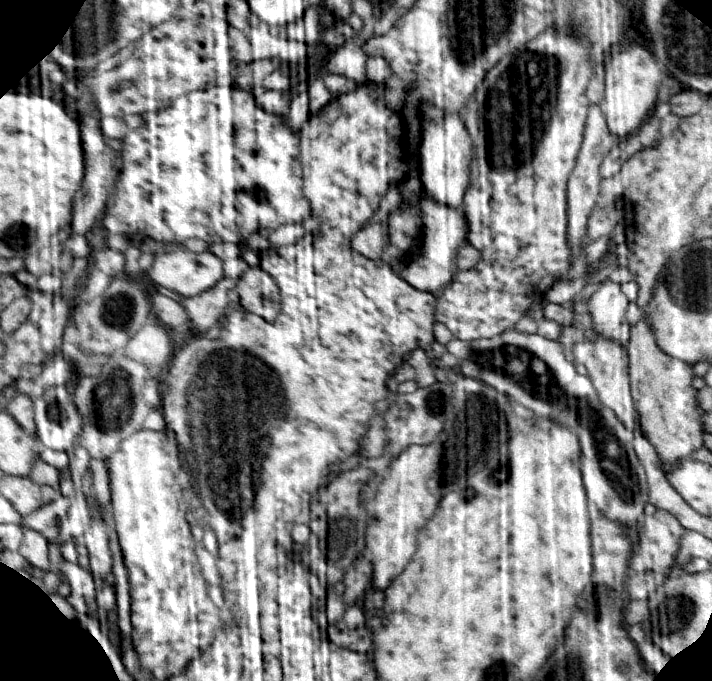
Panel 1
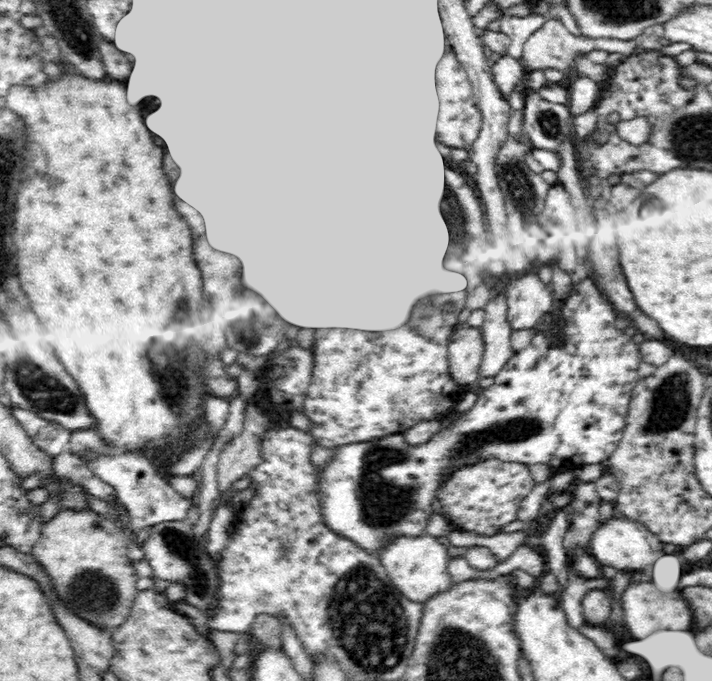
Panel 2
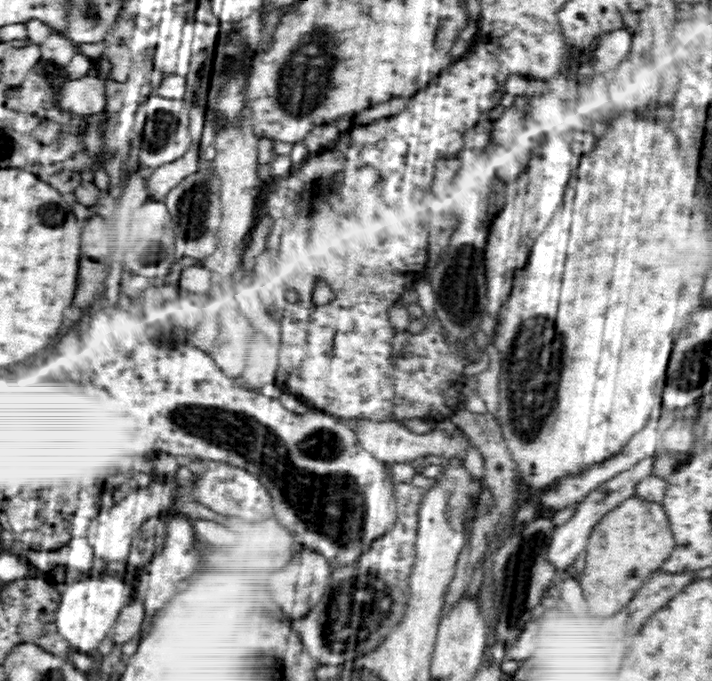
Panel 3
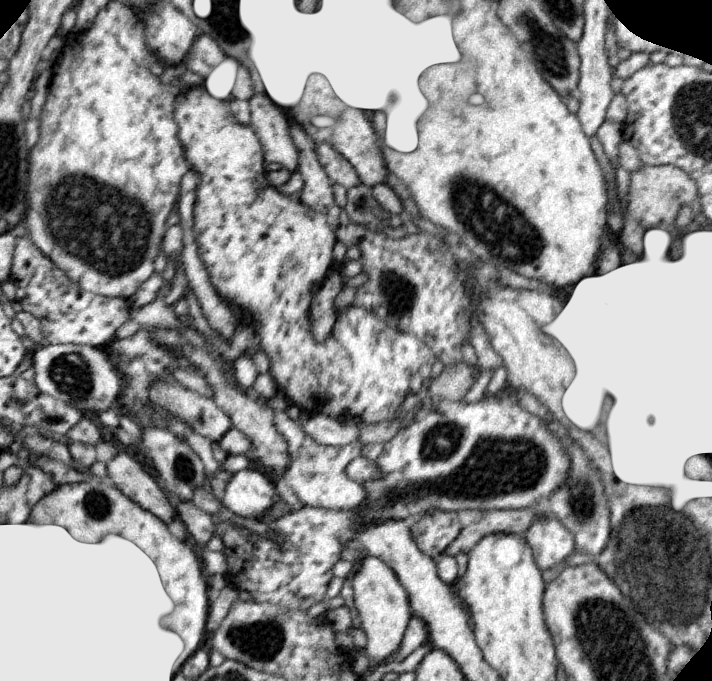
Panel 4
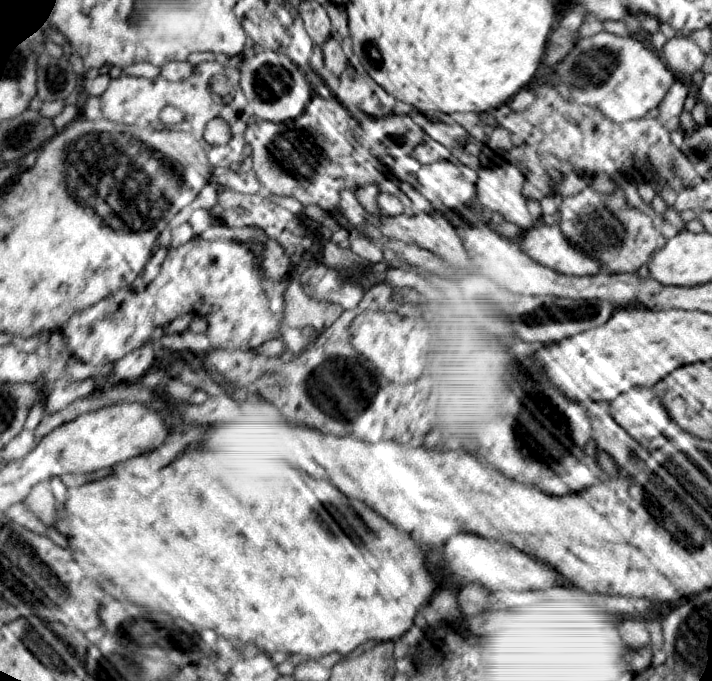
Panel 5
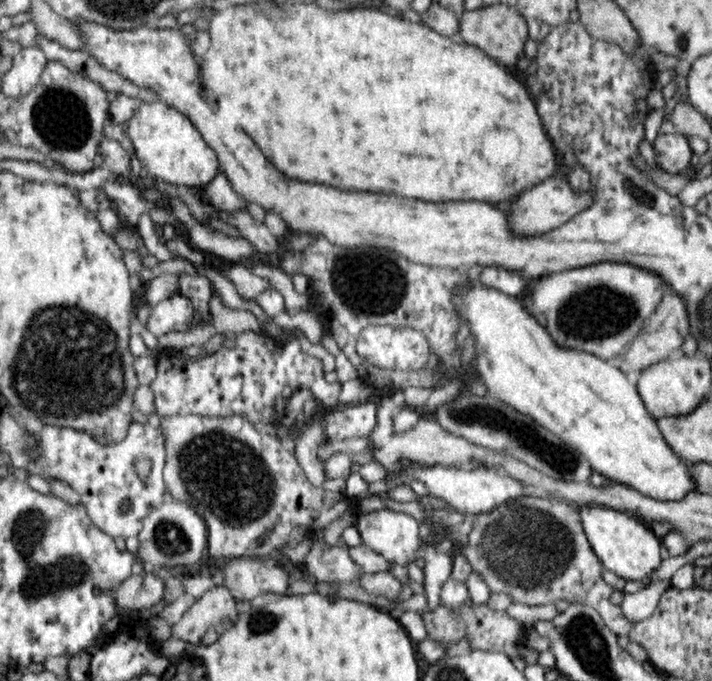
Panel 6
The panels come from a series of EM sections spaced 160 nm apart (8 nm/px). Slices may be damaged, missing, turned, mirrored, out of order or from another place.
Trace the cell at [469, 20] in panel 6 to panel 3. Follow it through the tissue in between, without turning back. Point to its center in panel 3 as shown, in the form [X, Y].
[635, 538]

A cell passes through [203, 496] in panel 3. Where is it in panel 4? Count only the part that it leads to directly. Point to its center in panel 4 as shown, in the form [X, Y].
[436, 532]

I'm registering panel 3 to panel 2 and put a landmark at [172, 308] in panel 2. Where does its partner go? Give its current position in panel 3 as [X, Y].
[549, 302]

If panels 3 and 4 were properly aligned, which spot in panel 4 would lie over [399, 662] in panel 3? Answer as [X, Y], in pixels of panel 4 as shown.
[643, 491]

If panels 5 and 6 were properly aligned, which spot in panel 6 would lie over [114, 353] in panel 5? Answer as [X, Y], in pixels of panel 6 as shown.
[150, 228]

